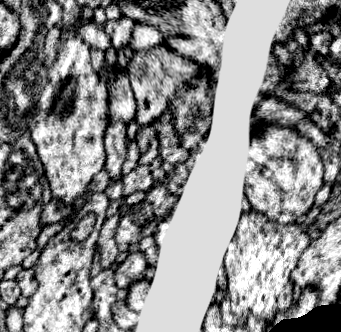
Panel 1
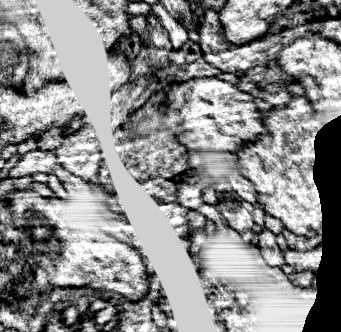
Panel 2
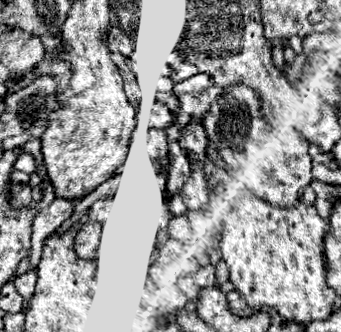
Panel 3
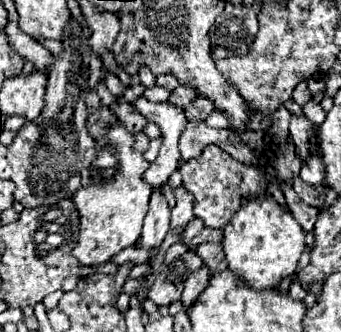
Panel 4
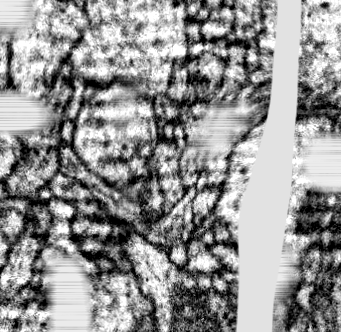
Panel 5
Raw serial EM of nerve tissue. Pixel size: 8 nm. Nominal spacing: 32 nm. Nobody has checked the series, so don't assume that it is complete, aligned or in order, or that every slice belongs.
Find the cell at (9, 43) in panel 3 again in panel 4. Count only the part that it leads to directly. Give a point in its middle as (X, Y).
(24, 95)

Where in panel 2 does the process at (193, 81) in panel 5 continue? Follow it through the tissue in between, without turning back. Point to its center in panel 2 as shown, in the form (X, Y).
(239, 214)

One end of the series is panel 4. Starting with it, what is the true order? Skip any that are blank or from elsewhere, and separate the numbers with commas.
4, 2, 5, 1, 3

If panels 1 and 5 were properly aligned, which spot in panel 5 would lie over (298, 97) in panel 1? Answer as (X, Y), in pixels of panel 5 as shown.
(104, 218)

